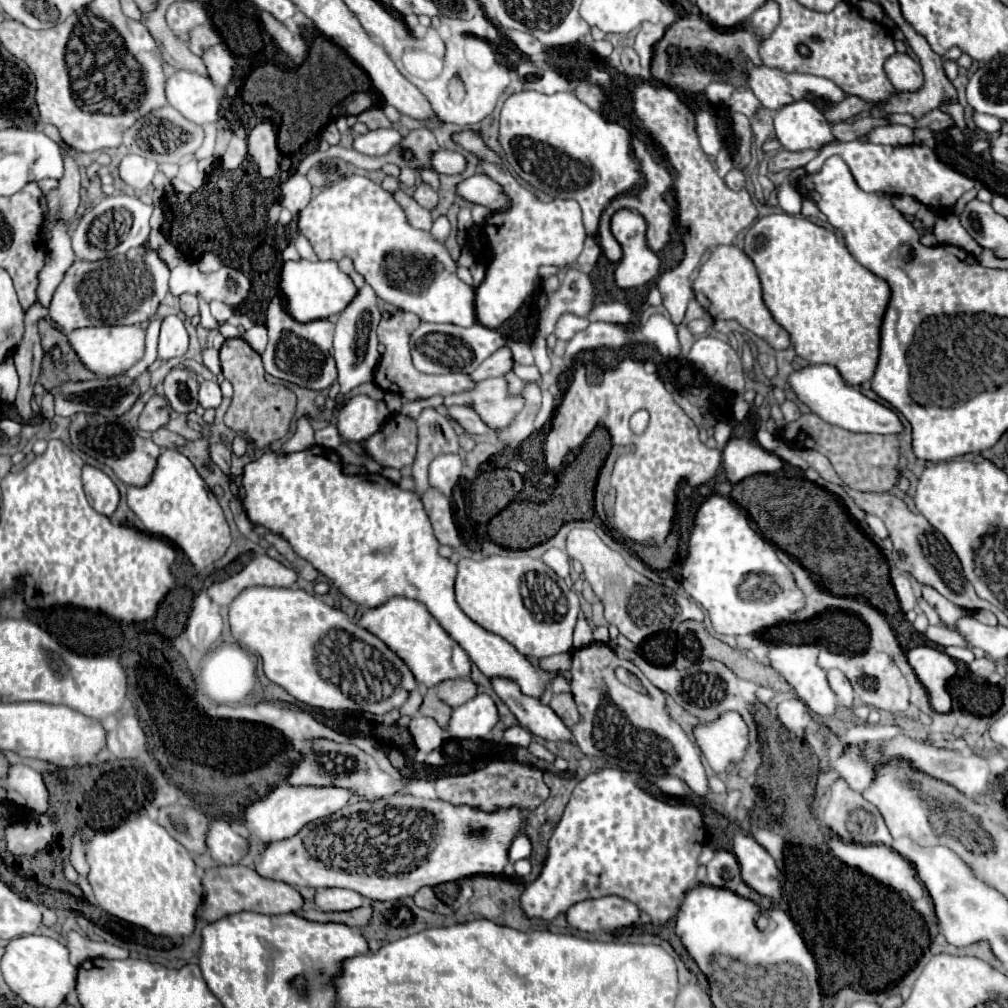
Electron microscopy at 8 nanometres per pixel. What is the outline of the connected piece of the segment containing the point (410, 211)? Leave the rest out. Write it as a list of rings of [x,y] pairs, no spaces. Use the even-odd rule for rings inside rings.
[[[396,191],[394,199],[402,205],[402,209],[404,209],[404,213],[406,213],[406,217],[408,217],[408,221],[410,221],[412,227],[424,229],[424,231],[432,229],[432,215],[430,215],[430,211],[426,211],[422,205],[418,205],[404,191]]]

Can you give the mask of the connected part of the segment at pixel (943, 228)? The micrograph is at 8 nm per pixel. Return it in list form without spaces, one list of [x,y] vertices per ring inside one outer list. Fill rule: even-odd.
[[[956,215],[940,217],[934,225],[934,235],[940,245],[962,247],[964,251],[968,251],[974,257],[978,257],[982,253],[982,247],[966,233],[966,229],[960,225],[960,219]]]

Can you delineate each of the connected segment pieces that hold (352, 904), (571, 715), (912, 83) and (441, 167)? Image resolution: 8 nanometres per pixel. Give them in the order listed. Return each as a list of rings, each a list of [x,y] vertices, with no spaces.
[[[320,889],[316,891],[316,905],[322,911],[352,911],[362,907],[364,897],[350,889]]]
[[[570,693],[552,695],[550,707],[564,721],[566,727],[572,727],[574,723],[578,723],[578,709],[576,709],[576,703],[574,703],[574,699],[572,699]]]
[[[906,53],[892,55],[886,61],[884,69],[886,69],[886,75],[890,77],[892,85],[898,91],[920,91],[922,89],[922,83],[924,83],[922,67],[910,55],[906,55]]]
[[[438,149],[430,155],[430,167],[436,173],[448,173],[448,175],[456,175],[462,173],[466,167],[466,159],[460,153],[454,151],[446,151],[446,149]]]

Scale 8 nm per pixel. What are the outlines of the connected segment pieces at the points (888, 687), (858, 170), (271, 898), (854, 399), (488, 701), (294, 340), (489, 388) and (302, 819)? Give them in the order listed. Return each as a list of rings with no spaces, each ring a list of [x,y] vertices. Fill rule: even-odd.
[[[822,649],[820,657],[818,657],[818,665],[822,669],[840,669],[852,683],[856,695],[870,707],[876,709],[884,709],[884,711],[892,711],[892,713],[902,713],[908,709],[908,697],[910,697],[910,689],[906,679],[902,677],[900,669],[896,667],[896,663],[886,655],[886,653],[864,653],[864,655],[838,655],[838,653],[830,653],[828,649]]]
[[[848,141],[848,143],[830,143],[828,147],[822,147],[822,151],[804,167],[808,173],[818,173],[822,169],[822,163],[832,157],[840,155],[846,165],[850,167],[856,185],[866,193],[900,193],[900,195],[912,195],[922,205],[936,209],[940,215],[948,213],[948,209],[954,207],[954,203],[970,189],[974,189],[974,179],[968,175],[958,173],[956,169],[948,167],[938,159],[934,149],[920,147],[920,145],[904,145],[904,147],[892,147],[892,145],[874,145],[874,143],[860,143],[860,141]]]
[[[220,865],[208,869],[202,877],[202,885],[204,885],[204,903],[198,909],[198,917],[208,923],[214,923],[218,919],[224,919],[226,915],[236,915],[242,911],[254,911],[266,915],[296,913],[304,905],[304,897],[292,885],[264,879],[254,869],[244,865],[230,865],[230,867]]]
[[[810,365],[800,371],[794,371],[788,377],[788,383],[798,395],[798,399],[812,409],[812,413],[816,413],[818,417],[836,427],[854,433],[880,433],[880,435],[904,431],[904,425],[894,409],[884,407],[874,399],[868,399],[860,389],[848,385],[832,365]]]
[[[478,693],[474,699],[454,709],[448,733],[454,739],[488,739],[498,719],[494,699],[486,693]]]
[[[276,297],[268,305],[266,313],[266,327],[268,327],[268,347],[262,353],[262,363],[266,373],[296,383],[300,387],[308,389],[326,389],[336,381],[336,365],[334,357],[330,355],[332,351],[332,337],[334,337],[334,323],[328,319],[318,319],[310,323],[298,323],[292,319],[282,301]]]
[[[502,377],[484,379],[476,383],[474,391],[450,395],[444,399],[444,405],[464,405],[470,403],[472,409],[482,417],[482,421],[492,429],[504,429],[512,417],[522,409],[520,395],[510,397],[508,385]]]
[[[282,783],[266,799],[248,805],[246,829],[258,835],[262,841],[280,841],[296,835],[306,823],[328,817],[334,811],[340,811],[344,805],[348,805],[350,797],[352,791],[346,791],[346,787],[310,787],[310,785],[294,787],[290,783]]]

